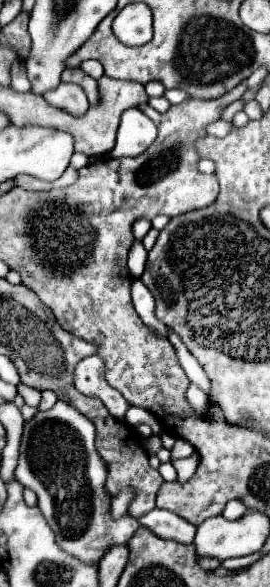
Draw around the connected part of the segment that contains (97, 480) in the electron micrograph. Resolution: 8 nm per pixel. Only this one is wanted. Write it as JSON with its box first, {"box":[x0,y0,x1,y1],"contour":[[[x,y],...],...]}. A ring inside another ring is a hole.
{"box":[16,400,140,564],"contour":[[[58,400],[54,408],[26,422],[16,466],[16,480],[36,492],[38,508],[54,530],[58,546],[86,564],[96,564],[110,546],[126,544],[134,528],[140,528],[132,516],[110,520],[110,494],[104,490],[106,464],[94,448],[94,436],[94,424]]]}

